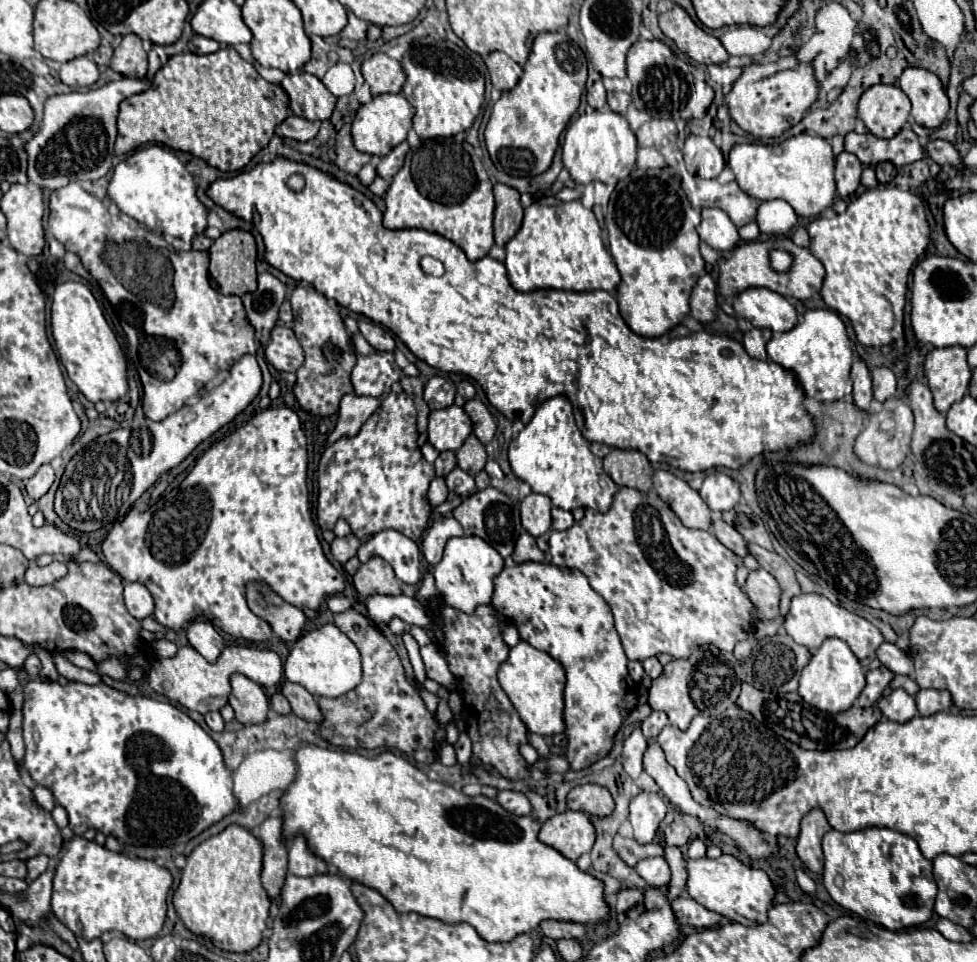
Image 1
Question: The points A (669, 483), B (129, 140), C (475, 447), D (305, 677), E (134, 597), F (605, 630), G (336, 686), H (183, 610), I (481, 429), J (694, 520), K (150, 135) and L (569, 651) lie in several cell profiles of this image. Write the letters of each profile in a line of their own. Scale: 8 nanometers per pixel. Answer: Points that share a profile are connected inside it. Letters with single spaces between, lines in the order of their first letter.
A J
B K
C
D G
E
F L
H
I

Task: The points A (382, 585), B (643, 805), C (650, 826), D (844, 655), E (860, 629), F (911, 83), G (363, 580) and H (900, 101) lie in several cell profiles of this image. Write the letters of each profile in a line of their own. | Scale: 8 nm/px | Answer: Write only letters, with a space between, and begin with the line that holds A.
A G
B C
D
E
F
H

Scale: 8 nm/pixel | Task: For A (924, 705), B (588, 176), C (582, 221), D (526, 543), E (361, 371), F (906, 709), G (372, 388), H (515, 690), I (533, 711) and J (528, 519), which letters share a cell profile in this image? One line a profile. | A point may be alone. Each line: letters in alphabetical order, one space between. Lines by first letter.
A
B
C
D
E G
F
H I
J

